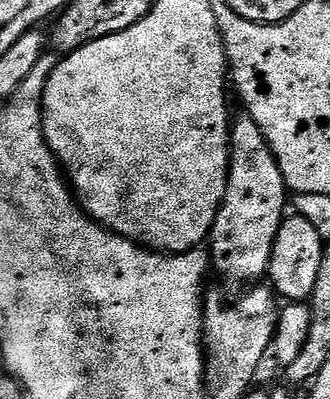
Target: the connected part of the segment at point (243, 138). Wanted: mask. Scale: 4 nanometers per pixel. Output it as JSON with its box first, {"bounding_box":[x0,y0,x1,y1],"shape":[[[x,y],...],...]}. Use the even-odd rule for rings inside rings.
{"bounding_box":[211,117,291,281],"shape":[[[251,117],[232,120],[229,146],[229,184],[211,232],[211,259],[216,270],[226,271],[233,279],[261,281],[268,276],[277,234],[287,218],[285,198],[291,192],[271,144]]]}

